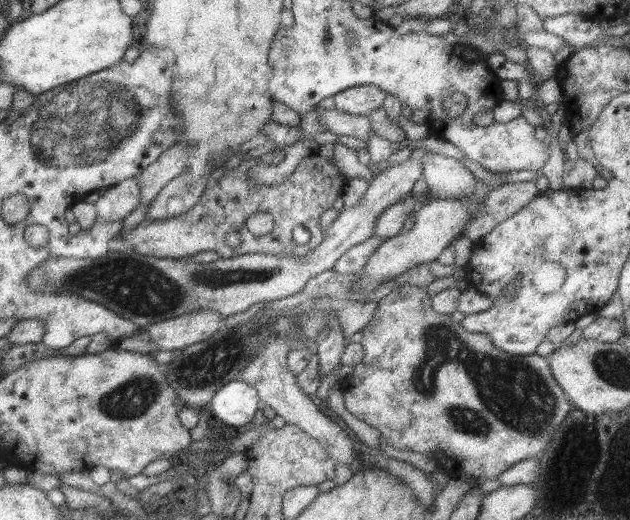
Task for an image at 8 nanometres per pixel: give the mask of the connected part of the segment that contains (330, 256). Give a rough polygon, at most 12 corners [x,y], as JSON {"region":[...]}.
{"region":[[429,151],[373,175],[303,257],[199,263],[122,247],[49,256],[34,291],[93,301],[139,328],[234,317],[297,293],[373,236]]}

